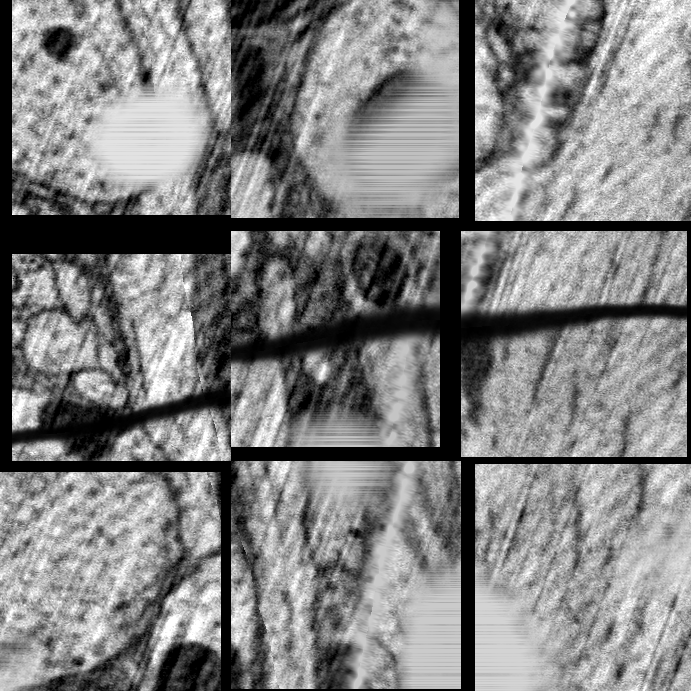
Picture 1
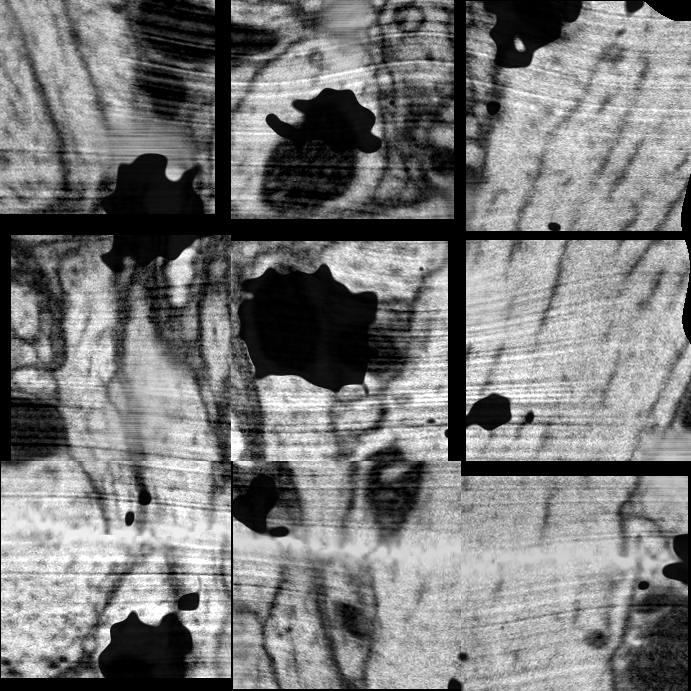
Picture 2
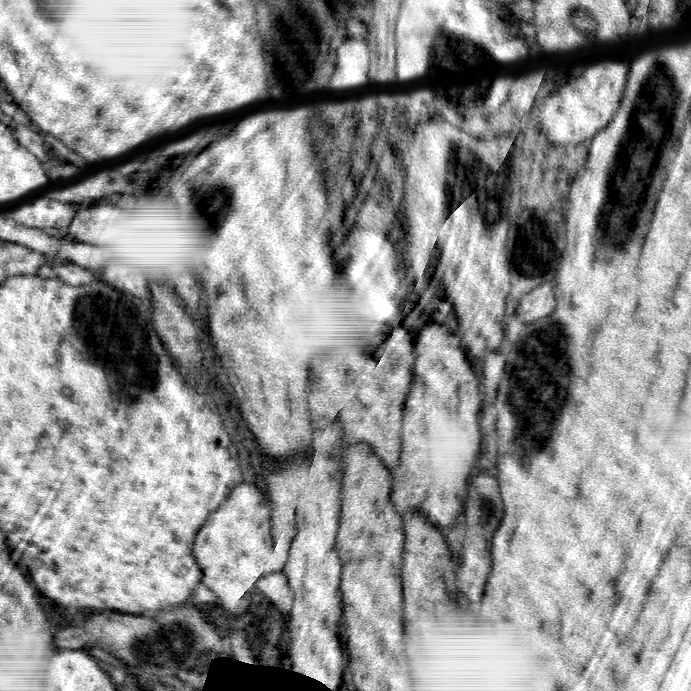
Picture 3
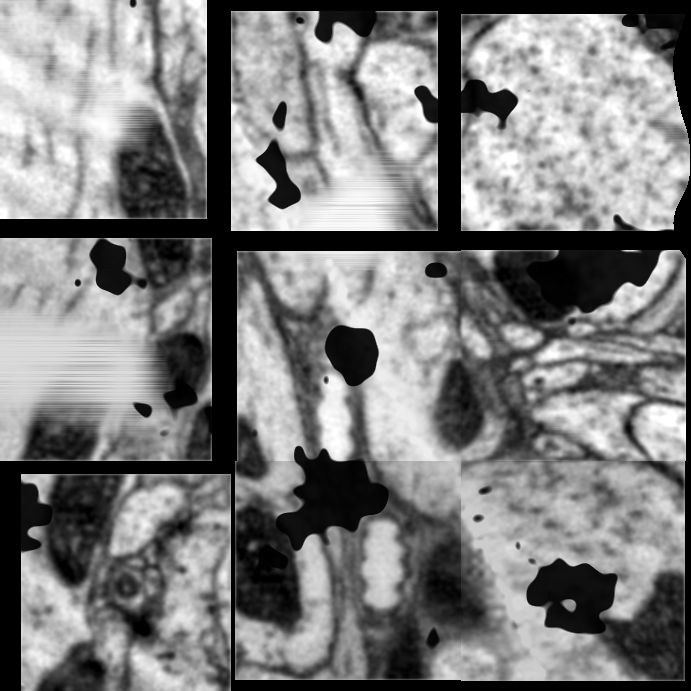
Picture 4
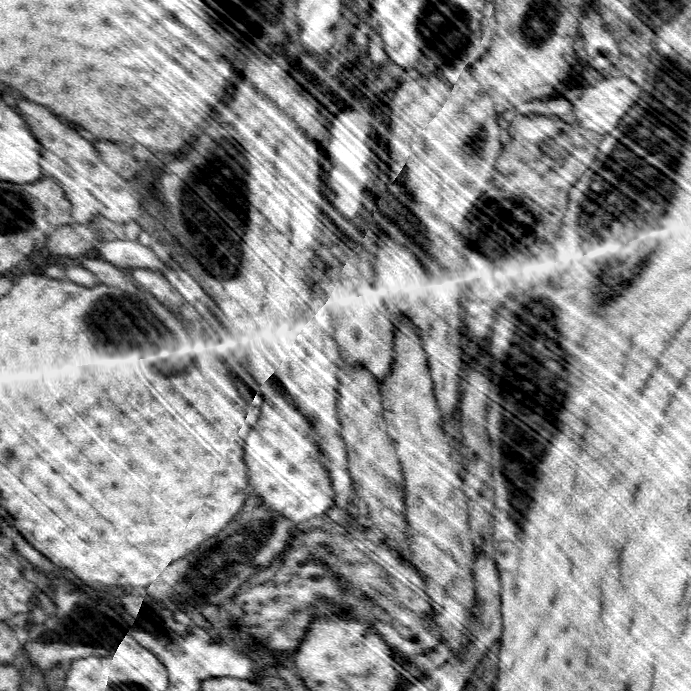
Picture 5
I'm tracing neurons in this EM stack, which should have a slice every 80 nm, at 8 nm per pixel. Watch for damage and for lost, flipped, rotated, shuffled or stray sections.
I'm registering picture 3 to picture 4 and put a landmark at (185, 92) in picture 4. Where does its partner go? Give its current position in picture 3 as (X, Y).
(469, 491)

